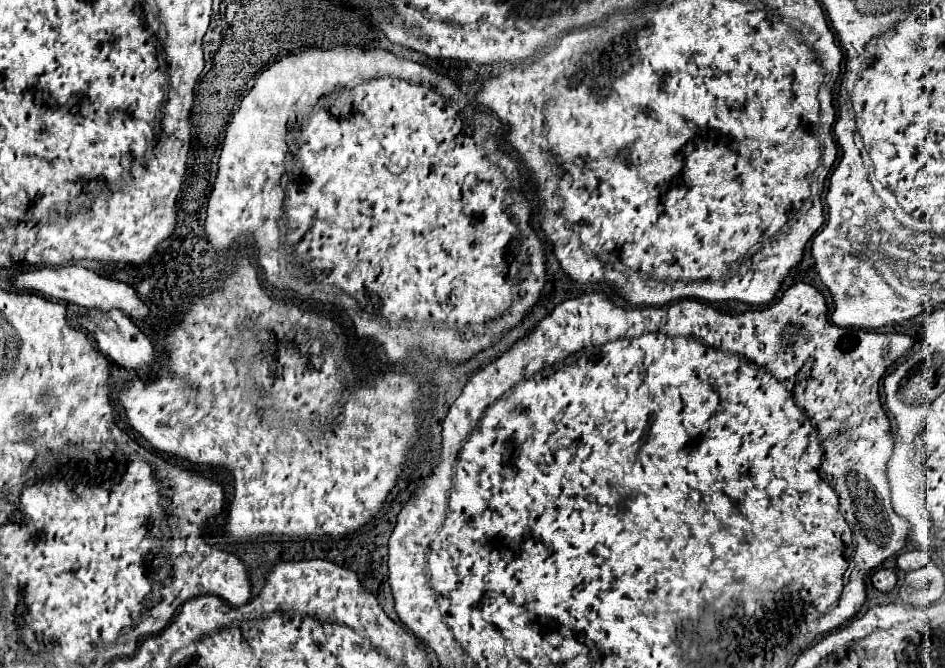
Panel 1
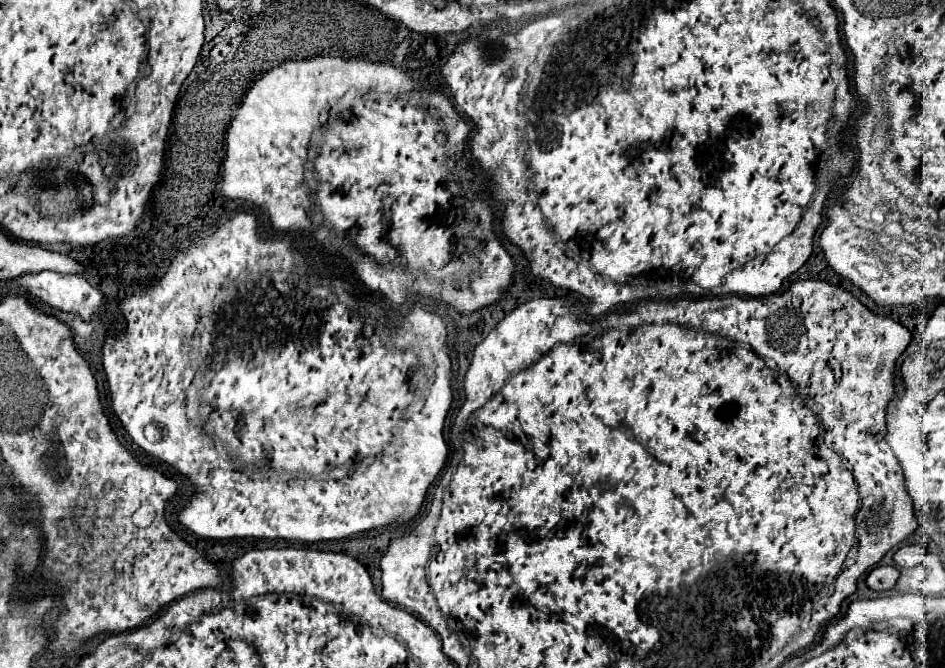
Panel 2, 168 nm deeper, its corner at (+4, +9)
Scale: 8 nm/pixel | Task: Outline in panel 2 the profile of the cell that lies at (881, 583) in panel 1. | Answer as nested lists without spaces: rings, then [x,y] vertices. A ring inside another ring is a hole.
[[[875,567],[875,569],[867,575],[865,583],[867,583],[869,589],[885,591],[885,589],[891,589],[891,587],[895,585],[897,577],[899,577],[897,567]]]

